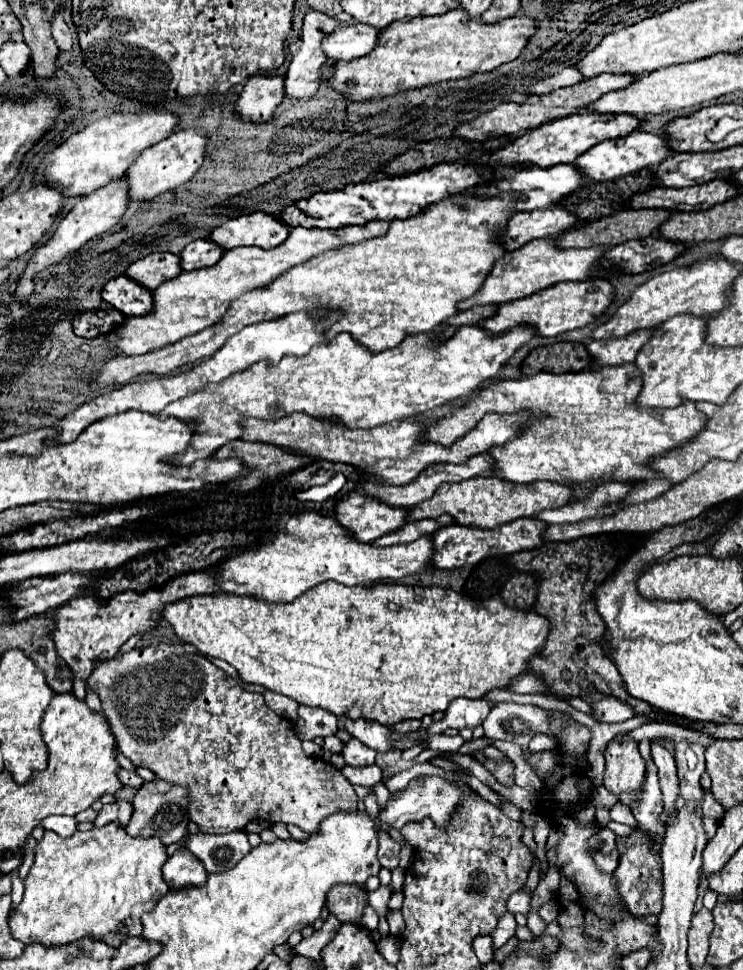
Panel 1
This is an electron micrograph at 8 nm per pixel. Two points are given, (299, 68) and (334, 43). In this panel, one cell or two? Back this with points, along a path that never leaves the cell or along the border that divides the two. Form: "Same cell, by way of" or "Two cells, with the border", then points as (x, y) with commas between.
Two cells, with the border (330, 61), (323, 50), (322, 43), (340, 25)

